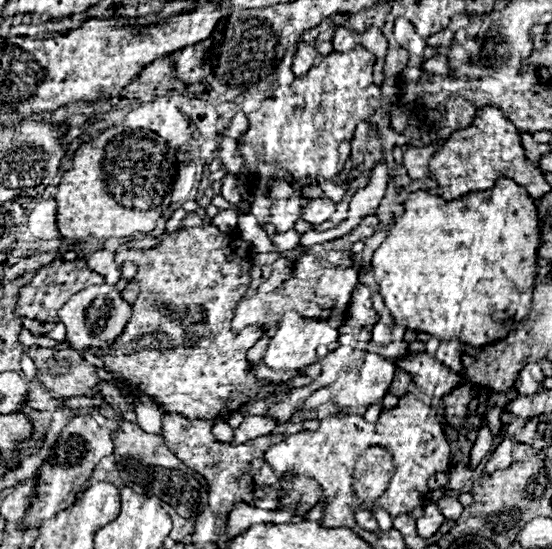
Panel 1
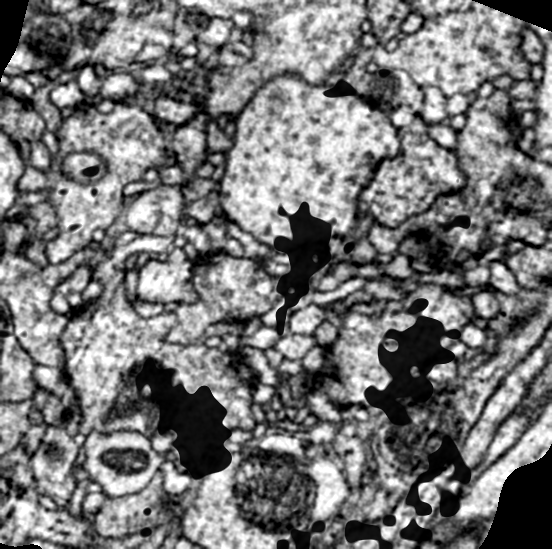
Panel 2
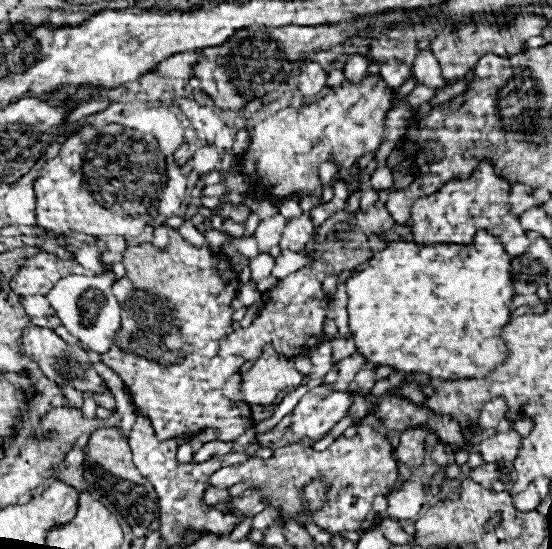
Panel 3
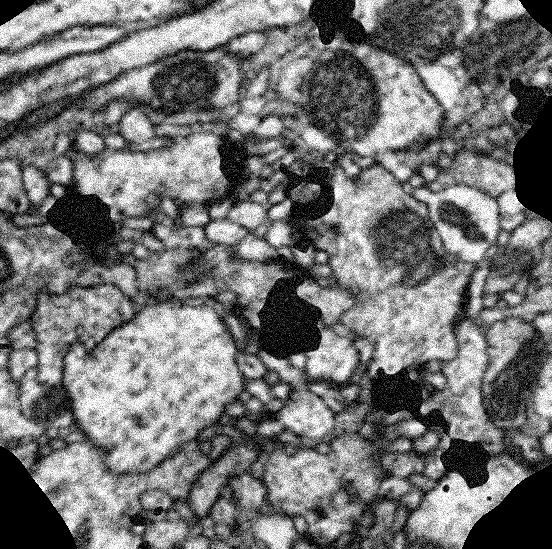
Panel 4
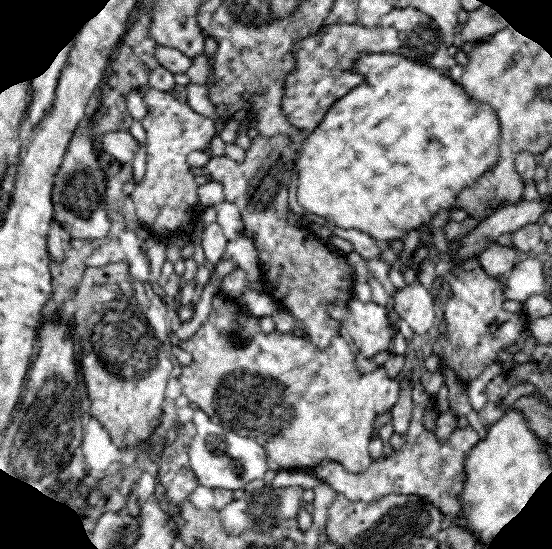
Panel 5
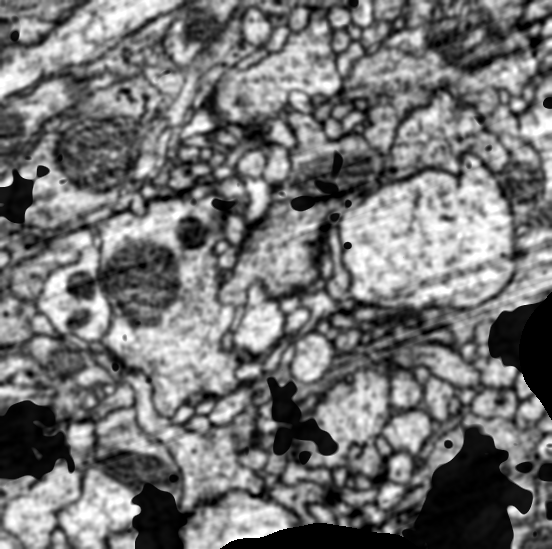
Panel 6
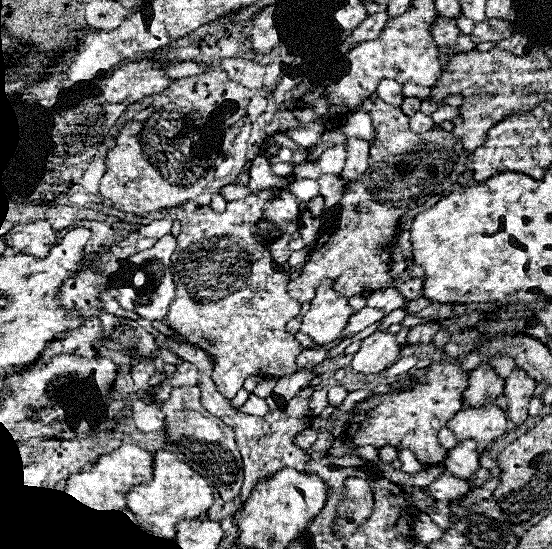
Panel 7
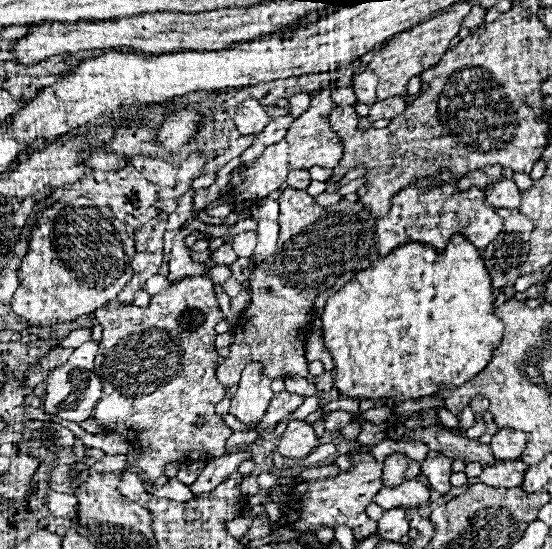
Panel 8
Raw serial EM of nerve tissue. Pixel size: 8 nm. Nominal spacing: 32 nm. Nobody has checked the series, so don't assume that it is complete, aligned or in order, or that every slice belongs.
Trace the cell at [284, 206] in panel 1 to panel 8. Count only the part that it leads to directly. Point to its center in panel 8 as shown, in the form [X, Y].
[245, 245]

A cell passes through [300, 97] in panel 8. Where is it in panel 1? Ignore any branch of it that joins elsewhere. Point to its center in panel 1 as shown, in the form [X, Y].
[342, 41]

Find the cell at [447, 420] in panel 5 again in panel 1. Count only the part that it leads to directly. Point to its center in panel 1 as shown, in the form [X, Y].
[264, 476]

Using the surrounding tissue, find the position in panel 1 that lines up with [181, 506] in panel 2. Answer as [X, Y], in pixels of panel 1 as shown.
[83, 249]

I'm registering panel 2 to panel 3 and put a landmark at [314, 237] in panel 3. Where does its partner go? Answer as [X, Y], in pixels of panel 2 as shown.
[314, 303]

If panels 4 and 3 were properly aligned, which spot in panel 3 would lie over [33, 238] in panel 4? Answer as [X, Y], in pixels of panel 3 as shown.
[458, 110]

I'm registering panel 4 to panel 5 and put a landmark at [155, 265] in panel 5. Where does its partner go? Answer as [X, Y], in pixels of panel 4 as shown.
[265, 145]

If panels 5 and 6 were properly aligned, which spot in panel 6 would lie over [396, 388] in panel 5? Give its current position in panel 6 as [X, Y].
[235, 389]

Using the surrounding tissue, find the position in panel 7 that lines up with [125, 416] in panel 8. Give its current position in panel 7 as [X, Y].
[198, 321]

